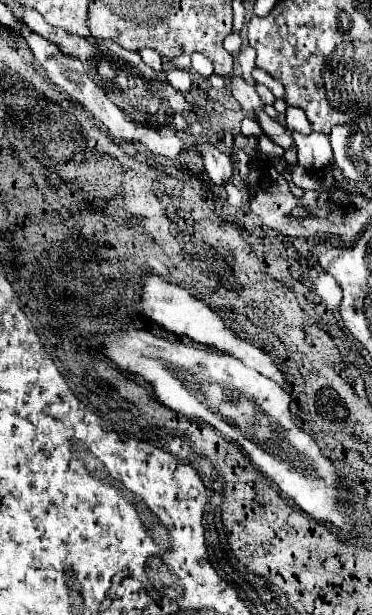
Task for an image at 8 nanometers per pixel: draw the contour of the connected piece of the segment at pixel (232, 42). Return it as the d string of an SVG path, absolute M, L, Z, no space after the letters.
M231 31L227 37L225 37L223 41L224 48L231 53L231 55L235 55L237 51L240 51L242 46L242 40L235 31Z

